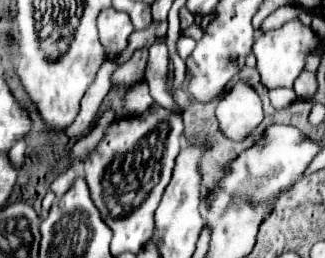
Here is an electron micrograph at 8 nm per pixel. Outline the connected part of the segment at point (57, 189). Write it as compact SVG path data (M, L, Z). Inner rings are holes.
M65 171L63 175L59 175L59 177L53 181L53 185L51 185L53 193L55 193L55 195L63 195L63 193L69 189L69 185L73 183L73 177L75 177L75 173L71 173L71 171Z

